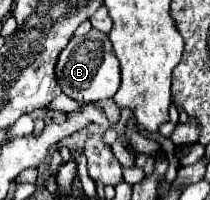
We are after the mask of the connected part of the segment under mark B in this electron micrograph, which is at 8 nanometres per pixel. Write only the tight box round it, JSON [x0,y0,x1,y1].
[56,28,120,104]

